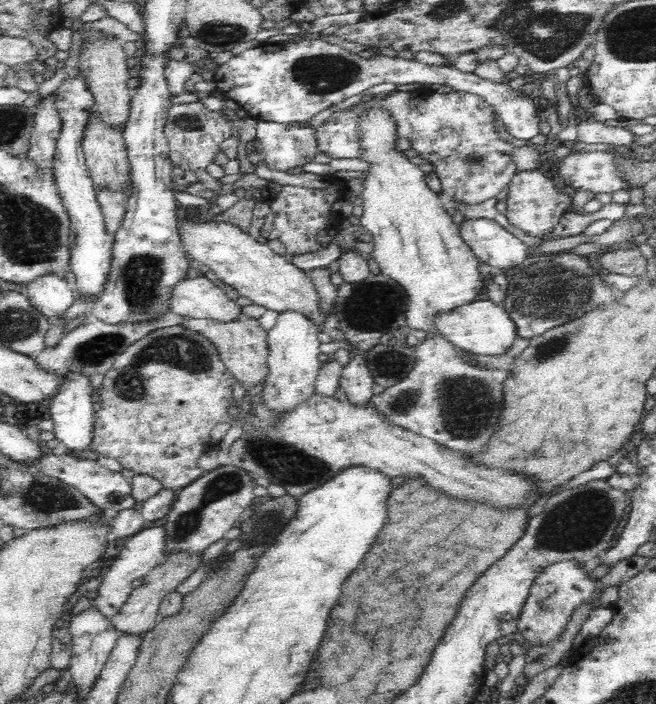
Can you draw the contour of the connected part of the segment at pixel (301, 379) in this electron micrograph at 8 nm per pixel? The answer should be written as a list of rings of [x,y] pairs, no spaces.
[[[286,309],[279,313],[276,324],[267,331],[269,373],[264,378],[262,401],[274,411],[282,412],[296,406],[315,392],[315,380],[323,365],[319,351],[318,326],[302,311]]]

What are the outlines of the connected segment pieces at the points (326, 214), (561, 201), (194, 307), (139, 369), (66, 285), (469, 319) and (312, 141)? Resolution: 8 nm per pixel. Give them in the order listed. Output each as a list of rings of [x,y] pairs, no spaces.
[[[331,177],[325,188],[310,188],[294,185],[282,185],[280,191],[267,199],[270,212],[260,228],[260,236],[270,240],[280,240],[284,244],[285,252],[292,256],[308,254],[320,250],[316,236],[322,230],[329,230],[337,226],[340,218],[333,214],[332,205],[346,192],[344,181]]]
[[[538,170],[516,172],[508,184],[506,198],[506,210],[504,215],[518,230],[526,232],[528,236],[548,240],[548,234],[552,234],[554,226],[560,222],[560,218],[567,212],[569,199],[562,193],[555,192],[554,180],[544,176]]]
[[[186,277],[177,282],[172,287],[168,307],[180,316],[222,321],[235,319],[242,308],[206,277]]]
[[[179,324],[153,330],[150,334],[146,334],[144,338],[126,347],[125,350],[122,351],[122,354],[117,354],[112,366],[105,372],[103,383],[99,390],[102,399],[101,408],[94,413],[93,437],[87,449],[92,450],[94,454],[98,454],[100,457],[107,456],[108,458],[118,460],[124,470],[132,470],[136,475],[145,474],[146,476],[155,478],[162,484],[163,488],[168,488],[168,490],[172,491],[178,490],[178,488],[183,489],[198,480],[204,473],[198,467],[198,458],[210,449],[214,441],[212,437],[210,437],[212,428],[219,422],[230,422],[228,408],[232,400],[232,390],[235,381],[234,375],[227,370],[214,345],[201,334],[192,332]]]
[[[46,273],[22,287],[29,302],[48,318],[57,321],[74,304],[76,293],[70,278]]]
[[[476,300],[450,310],[438,311],[431,318],[431,325],[446,342],[474,354],[500,354],[516,340],[515,324],[508,311],[490,300]]]
[[[258,121],[256,126],[256,138],[260,140],[260,154],[266,160],[264,164],[270,170],[276,172],[292,172],[294,168],[302,168],[312,163],[318,154],[318,143],[316,143],[315,129],[307,124],[300,125],[290,123],[277,123]]]

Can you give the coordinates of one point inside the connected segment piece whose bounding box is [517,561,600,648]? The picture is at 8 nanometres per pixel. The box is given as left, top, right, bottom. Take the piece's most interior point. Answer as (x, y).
(562, 587)

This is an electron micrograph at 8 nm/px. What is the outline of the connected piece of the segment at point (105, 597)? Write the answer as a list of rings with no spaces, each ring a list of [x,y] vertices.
[[[156,526],[155,528],[146,528],[130,537],[120,554],[113,558],[112,566],[102,572],[102,582],[98,586],[98,594],[93,599],[94,607],[98,607],[101,613],[112,618],[125,603],[125,600],[132,592],[132,582],[136,579],[146,576],[152,568],[159,566],[167,556],[166,549],[166,528],[165,526]]]

